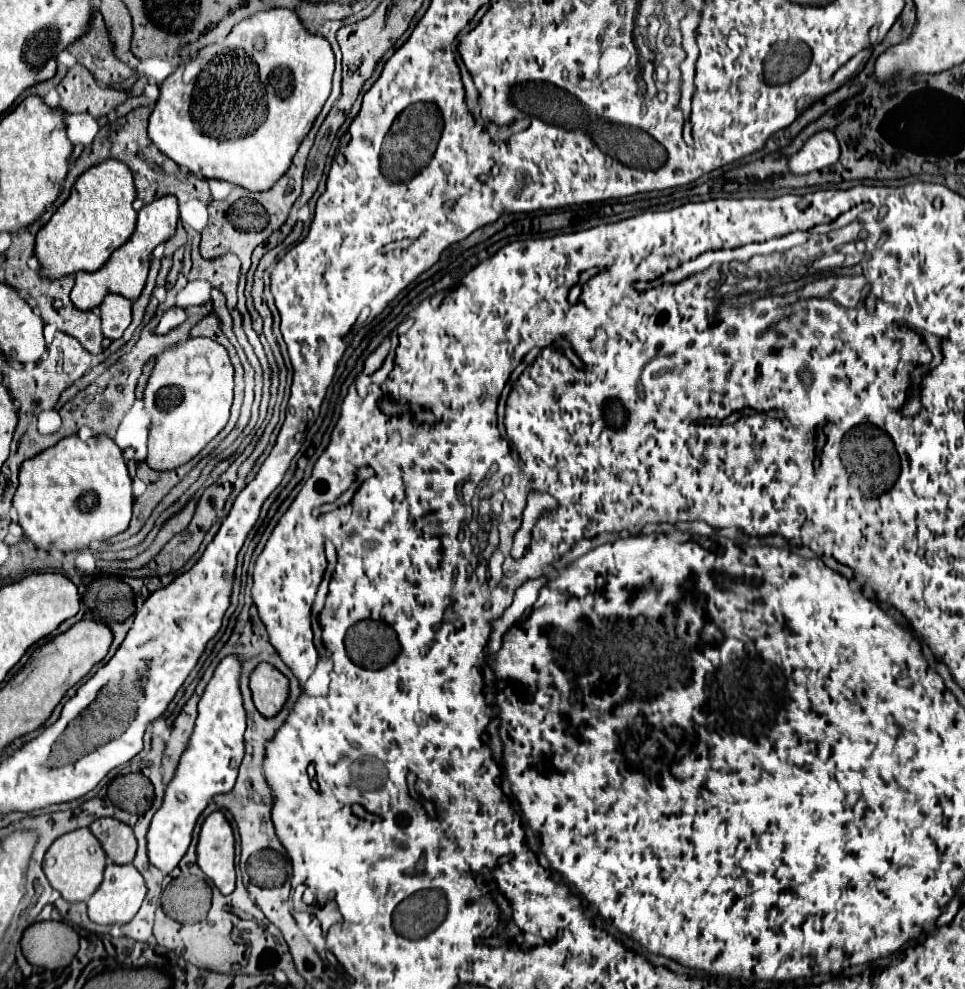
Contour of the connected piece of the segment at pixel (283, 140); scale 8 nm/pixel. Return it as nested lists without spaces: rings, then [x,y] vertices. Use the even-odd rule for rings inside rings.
[[[274,8],[242,20],[224,42],[206,46],[200,56],[202,54],[206,60],[204,68],[190,82],[184,82],[184,66],[180,66],[160,84],[160,98],[148,120],[148,136],[168,158],[192,174],[226,180],[250,192],[270,190],[290,168],[300,142],[310,132],[330,96],[334,74],[330,42],[318,34],[306,32],[294,12]],[[256,36],[264,36],[266,40],[262,52],[256,52],[252,46]]]

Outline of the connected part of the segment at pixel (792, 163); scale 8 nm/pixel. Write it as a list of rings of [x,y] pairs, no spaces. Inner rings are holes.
[[[832,130],[816,132],[800,152],[788,158],[788,170],[792,174],[808,174],[832,166],[840,156],[840,146]]]

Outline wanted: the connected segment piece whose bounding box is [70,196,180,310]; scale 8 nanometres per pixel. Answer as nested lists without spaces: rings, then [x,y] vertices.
[[[164,196],[158,198],[150,204],[146,204],[140,212],[138,212],[138,224],[134,234],[130,236],[130,240],[126,244],[122,244],[118,250],[112,252],[110,260],[96,272],[78,272],[76,274],[76,284],[70,292],[70,300],[78,310],[92,310],[96,308],[104,296],[108,292],[112,294],[120,294],[126,296],[128,300],[136,300],[146,284],[146,276],[148,276],[148,268],[150,268],[150,256],[152,250],[166,242],[168,238],[174,236],[176,232],[176,224],[178,224],[178,202],[176,196]]]

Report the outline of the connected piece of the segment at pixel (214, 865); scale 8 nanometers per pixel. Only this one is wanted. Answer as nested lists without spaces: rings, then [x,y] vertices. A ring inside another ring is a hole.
[[[212,812],[202,824],[198,866],[222,894],[234,890],[234,832],[222,812]]]

